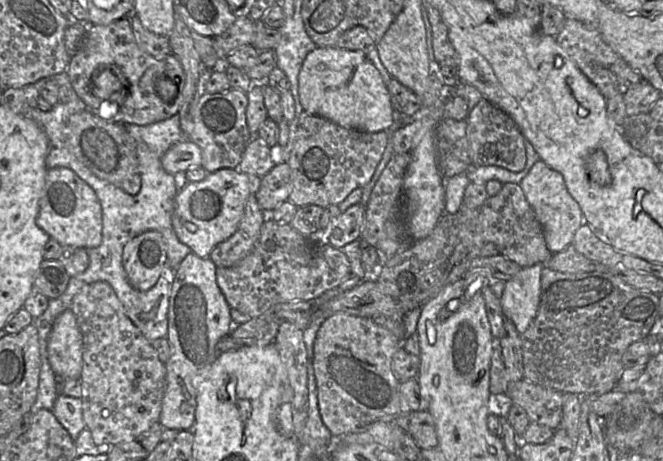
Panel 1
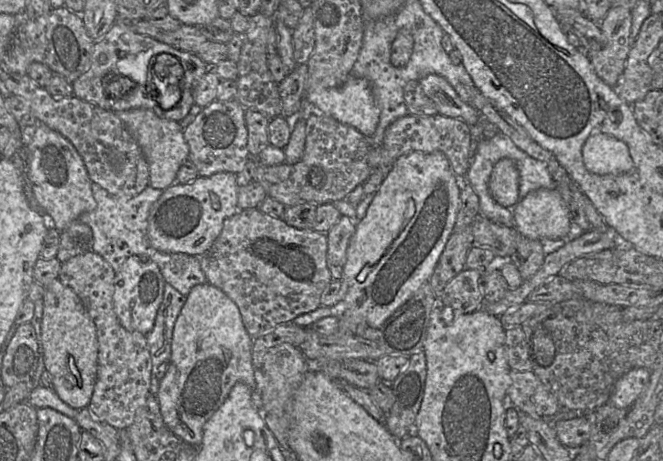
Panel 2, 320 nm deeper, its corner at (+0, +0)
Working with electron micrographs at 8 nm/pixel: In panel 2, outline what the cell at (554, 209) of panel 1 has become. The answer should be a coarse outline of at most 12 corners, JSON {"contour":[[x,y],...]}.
{"contour":[[557,188],[529,192],[512,208],[531,240],[564,239],[569,207]]}

